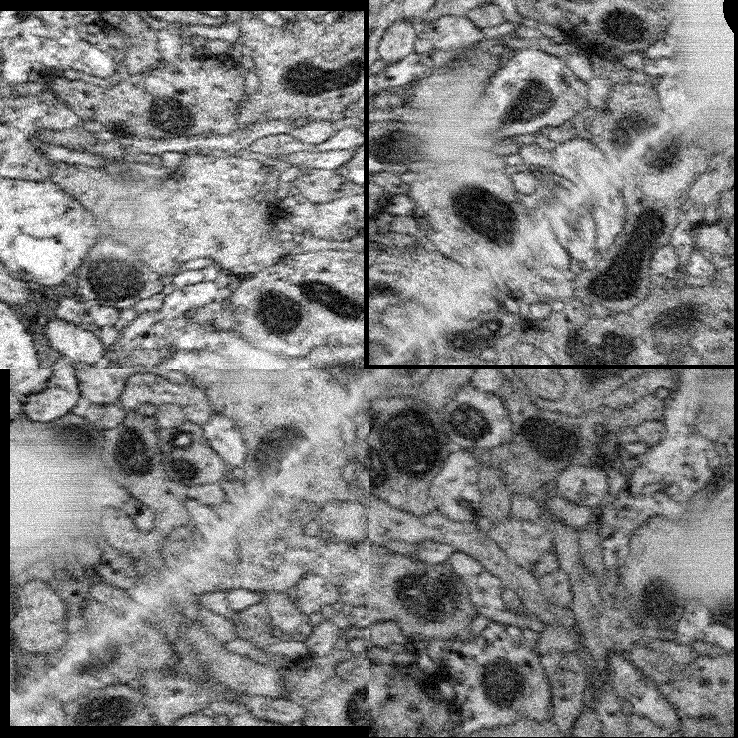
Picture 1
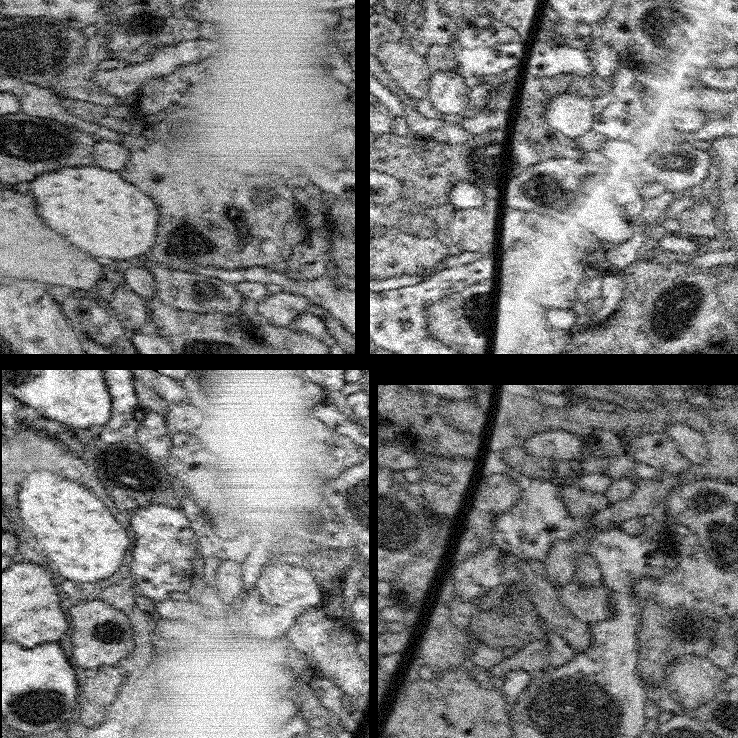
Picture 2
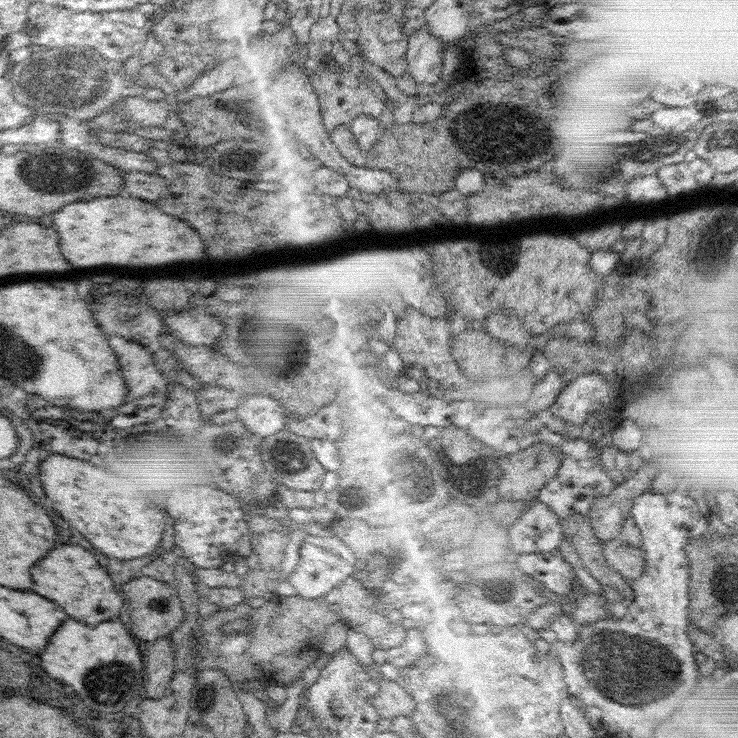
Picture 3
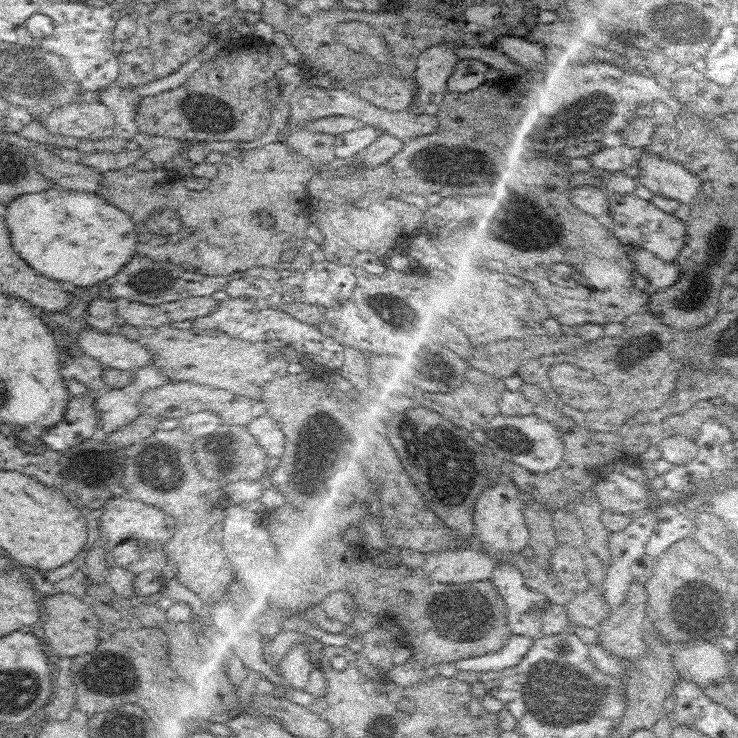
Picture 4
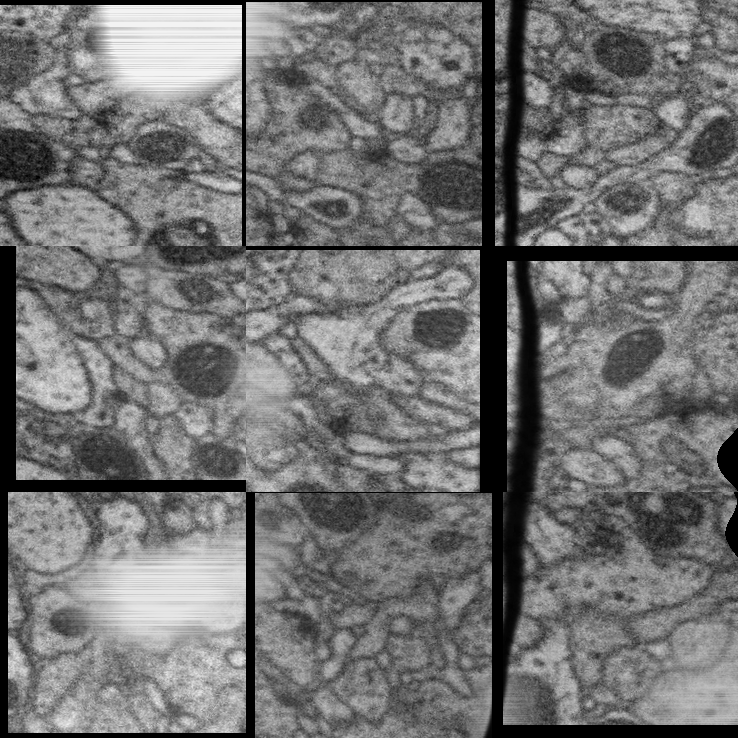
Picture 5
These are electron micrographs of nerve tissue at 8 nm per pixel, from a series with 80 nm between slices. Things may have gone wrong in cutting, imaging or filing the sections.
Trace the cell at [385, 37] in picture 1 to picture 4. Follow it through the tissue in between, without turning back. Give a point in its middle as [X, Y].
[435, 65]

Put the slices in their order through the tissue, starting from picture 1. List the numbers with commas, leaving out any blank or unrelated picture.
1, 4, 3, 2, 5

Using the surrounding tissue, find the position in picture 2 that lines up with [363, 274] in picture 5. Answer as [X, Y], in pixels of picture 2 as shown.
[416, 255]

